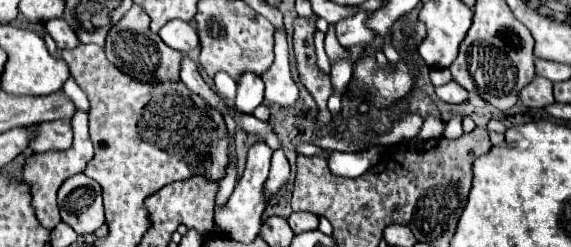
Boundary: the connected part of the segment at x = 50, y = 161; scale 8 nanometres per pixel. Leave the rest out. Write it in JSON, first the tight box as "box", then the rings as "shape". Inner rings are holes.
{"box":[21,108,93,230],"shape":[[[75,108],[75,114],[71,116],[71,128],[73,128],[71,148],[51,150],[51,152],[43,152],[43,154],[31,154],[21,168],[21,178],[29,184],[29,190],[31,190],[31,208],[35,210],[35,216],[45,230],[53,230],[53,226],[57,226],[61,222],[59,208],[57,208],[57,190],[59,190],[61,182],[65,182],[69,176],[73,176],[77,172],[83,172],[89,158],[93,158],[93,144],[89,138],[89,114],[85,110]]]}

